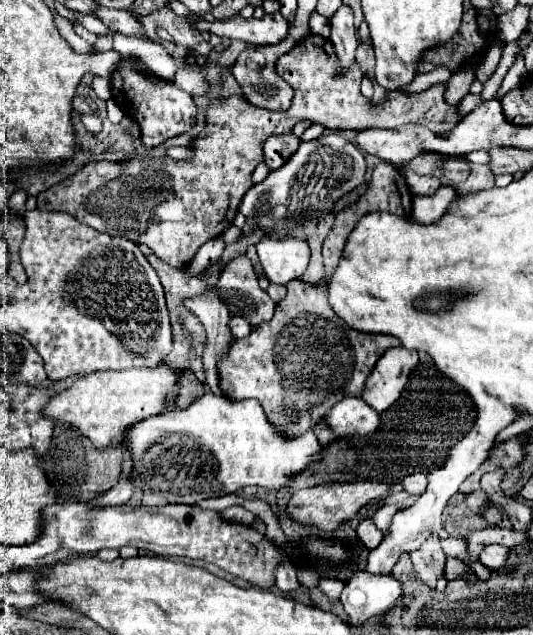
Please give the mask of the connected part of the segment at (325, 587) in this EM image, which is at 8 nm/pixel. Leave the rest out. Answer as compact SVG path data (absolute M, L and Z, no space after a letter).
M322 579L320 581L320 589L326 593L326 597L334 599L334 602L340 601L340 595L344 588L342 581L336 581L336 579Z

